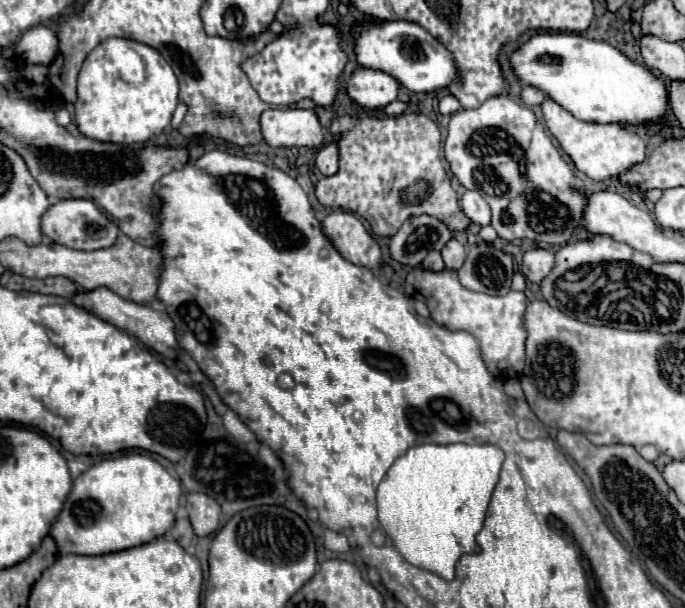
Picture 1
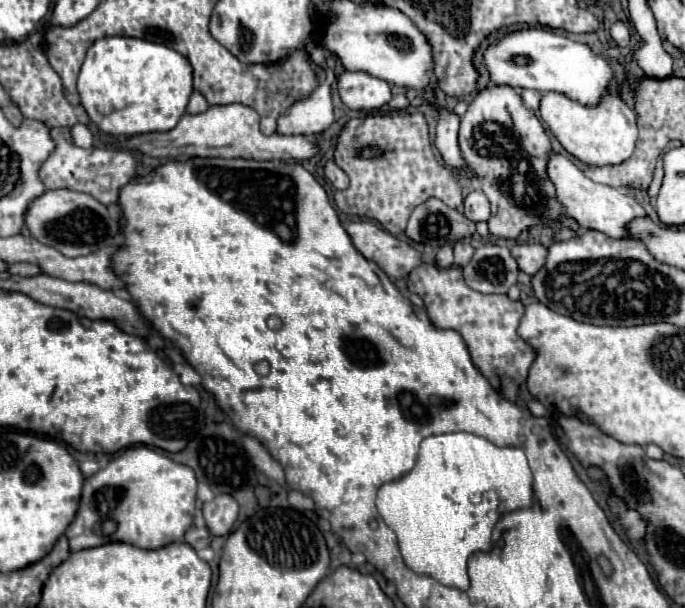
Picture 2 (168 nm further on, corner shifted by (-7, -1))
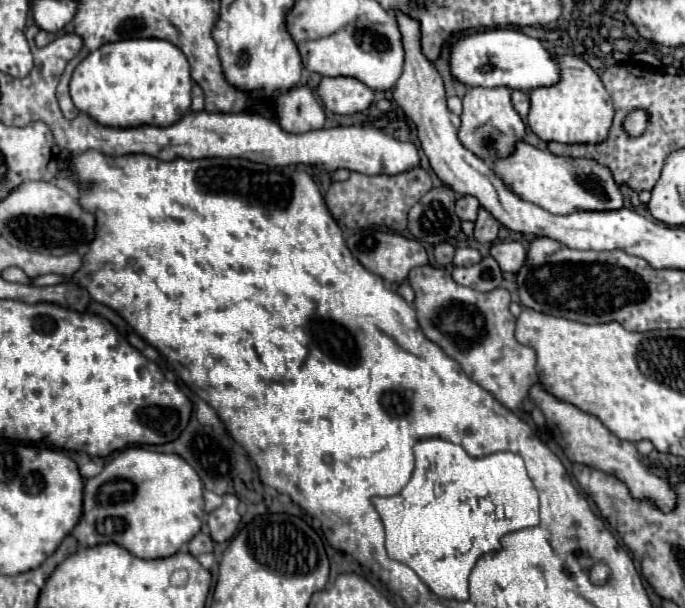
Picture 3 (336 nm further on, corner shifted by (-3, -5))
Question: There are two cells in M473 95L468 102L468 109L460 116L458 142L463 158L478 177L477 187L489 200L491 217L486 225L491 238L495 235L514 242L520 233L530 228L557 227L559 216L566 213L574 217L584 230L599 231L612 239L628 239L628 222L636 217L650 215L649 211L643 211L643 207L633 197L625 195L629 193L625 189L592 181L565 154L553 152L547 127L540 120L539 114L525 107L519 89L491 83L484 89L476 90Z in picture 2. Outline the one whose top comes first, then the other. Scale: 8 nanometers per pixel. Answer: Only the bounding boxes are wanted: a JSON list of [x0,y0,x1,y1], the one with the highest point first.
[[458,84,564,242],[546,152,650,239]]

